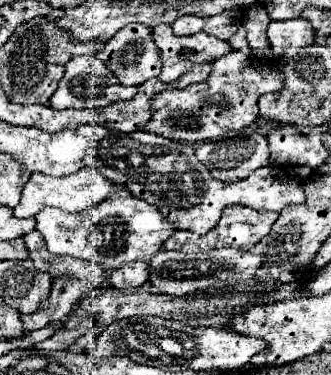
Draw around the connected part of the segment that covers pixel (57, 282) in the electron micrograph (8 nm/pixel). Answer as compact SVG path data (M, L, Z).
M32 231L30 235L26 235L24 241L26 241L26 247L30 251L30 259L34 261L36 269L52 275L52 293L50 293L50 297L34 313L22 315L22 323L24 323L26 331L36 331L36 329L42 329L44 325L48 325L50 321L64 319L68 313L72 313L72 309L80 303L80 299L84 299L84 295L98 289L106 281L106 273L94 263L80 261L80 259L70 259L66 255L50 255L48 249L46 249L44 237L38 231Z

